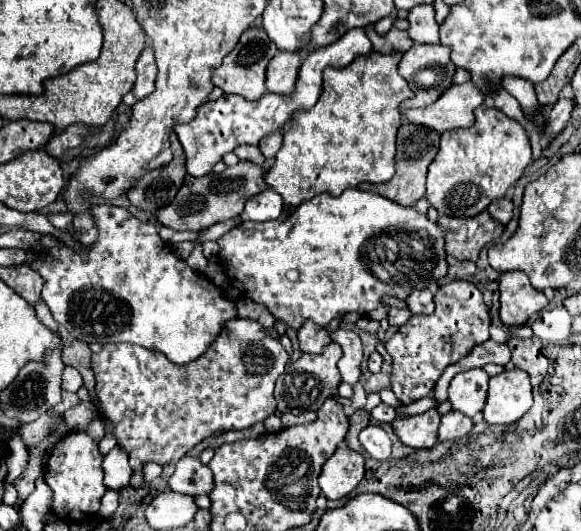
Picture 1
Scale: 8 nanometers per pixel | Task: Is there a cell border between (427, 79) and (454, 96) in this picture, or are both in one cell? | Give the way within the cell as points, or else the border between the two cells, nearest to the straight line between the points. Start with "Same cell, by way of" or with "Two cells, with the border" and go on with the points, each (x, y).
Two cells, with the border (402, 112), (414, 108), (423, 108), (429, 106), (430, 104), (433, 104), (448, 88), (450, 88), (450, 86), (453, 86), (453, 84)

